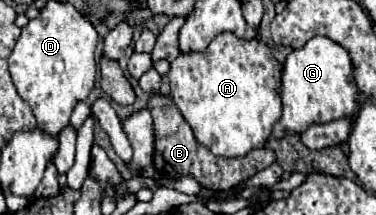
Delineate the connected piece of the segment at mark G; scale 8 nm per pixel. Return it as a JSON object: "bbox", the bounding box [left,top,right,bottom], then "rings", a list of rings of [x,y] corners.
{"bbox":[272,36,358,138],"rings":[[[314,36],[304,48],[290,52],[282,70],[282,108],[282,118],[272,132],[274,138],[282,138],[284,132],[300,134],[310,124],[354,118],[358,112],[358,86],[348,50],[326,36]]]}

